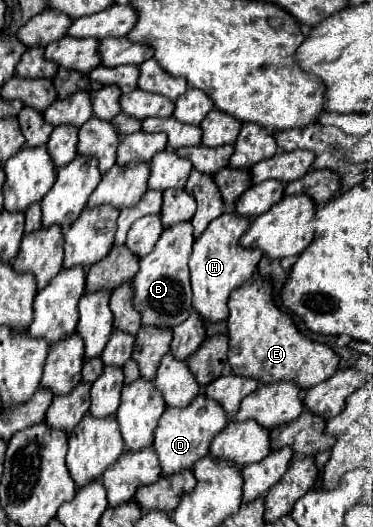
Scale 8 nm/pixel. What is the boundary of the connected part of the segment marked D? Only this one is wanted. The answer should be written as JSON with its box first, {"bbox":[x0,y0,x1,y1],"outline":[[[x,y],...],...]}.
{"bbox":[153,394,227,476],"outline":[[[199,394],[187,408],[167,408],[165,414],[159,420],[159,426],[155,430],[155,442],[153,448],[161,462],[161,474],[163,476],[175,476],[183,470],[193,470],[193,464],[201,460],[209,452],[209,446],[213,438],[227,428],[227,414],[225,410],[215,402],[207,400],[203,394]]]}

